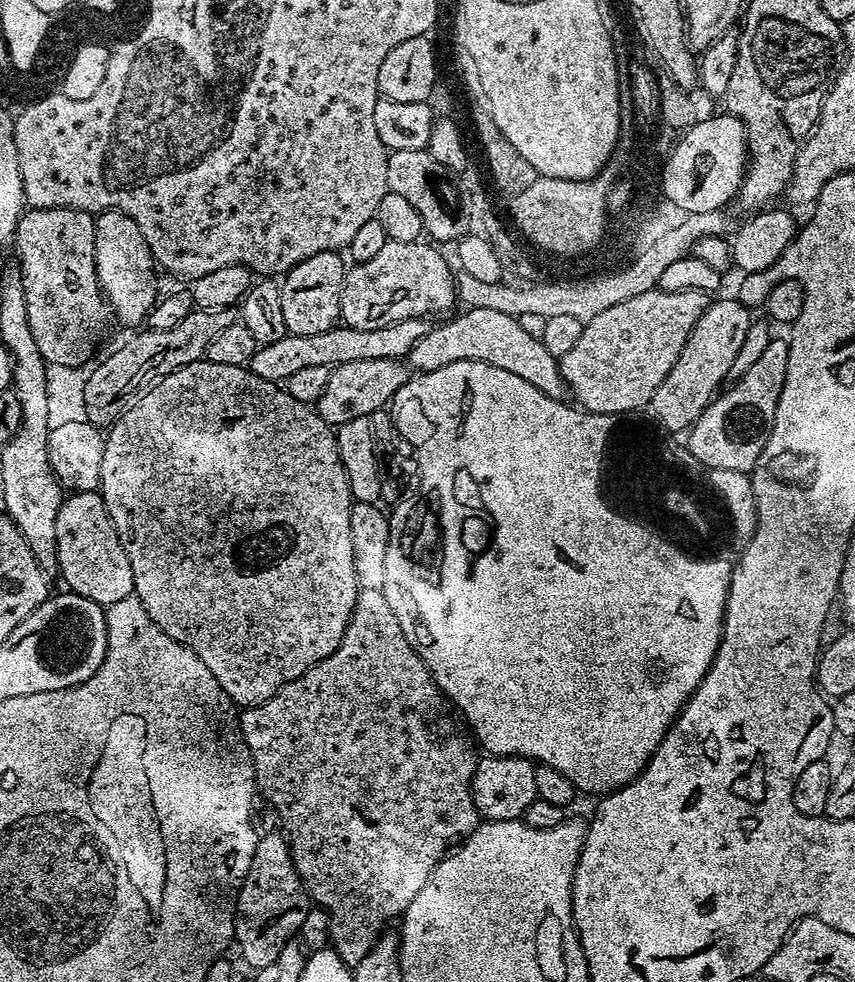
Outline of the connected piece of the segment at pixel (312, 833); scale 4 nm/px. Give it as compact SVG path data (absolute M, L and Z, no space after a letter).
M365 588L360 589L360 598L356 601L356 609L338 650L330 654L330 658L318 662L309 672L287 684L285 688L278 690L274 698L243 709L238 719L240 733L244 735L244 741L252 755L259 795L263 799L265 796L272 803L273 810L284 819L283 831L292 849L298 874L308 890L308 895L329 914L331 947L335 948L350 966L360 964L384 935L389 927L388 920L394 919L395 916L396 919L403 917L410 902L414 902L432 880L444 857L449 855L450 850L463 844L480 827L482 817L476 808L476 798L472 795L472 779L476 773L478 759L477 741L466 731L465 721L457 712L456 705L434 682L432 671L425 666L424 659L418 655L412 641L402 630L389 593Z

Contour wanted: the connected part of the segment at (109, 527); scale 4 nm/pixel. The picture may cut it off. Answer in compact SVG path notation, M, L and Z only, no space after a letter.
M99 491L73 492L65 495L62 506L58 510L58 576L64 579L63 587L82 598L90 598L90 602L110 605L122 602L122 598L133 595L134 570L130 566L130 558L126 558L126 550L116 533L114 522L106 510L106 502Z

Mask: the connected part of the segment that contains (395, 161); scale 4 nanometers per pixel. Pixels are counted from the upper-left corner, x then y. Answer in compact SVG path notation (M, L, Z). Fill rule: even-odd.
M427 148L389 151L386 166L388 190L394 194L402 194L402 198L407 198L413 203L418 214L422 214L425 233L429 237L432 235L433 241L441 240L441 242L436 242L441 245L448 243L451 245L469 235L470 223L468 217L462 214L461 209L456 209L451 194L444 189L444 176L446 177L446 172L442 162L438 162L438 158L434 158L434 154L430 154Z

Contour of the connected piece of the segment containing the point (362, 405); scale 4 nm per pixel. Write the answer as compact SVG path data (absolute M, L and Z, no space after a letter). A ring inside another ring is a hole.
M362 358L358 362L337 364L332 368L329 385L322 398L316 400L314 408L327 424L333 426L354 422L354 418L372 417L375 412L387 409L387 404L395 401L398 390L409 379L410 368L403 359Z

